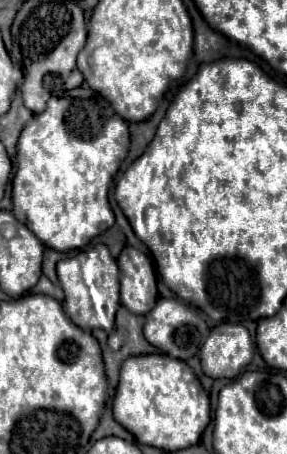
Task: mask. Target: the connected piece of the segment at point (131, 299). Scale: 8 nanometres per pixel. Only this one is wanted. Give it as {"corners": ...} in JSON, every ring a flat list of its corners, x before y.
{"corners":[[125,247,117,259,121,303,137,315,145,315,158,299,156,273,151,258,135,247]]}

